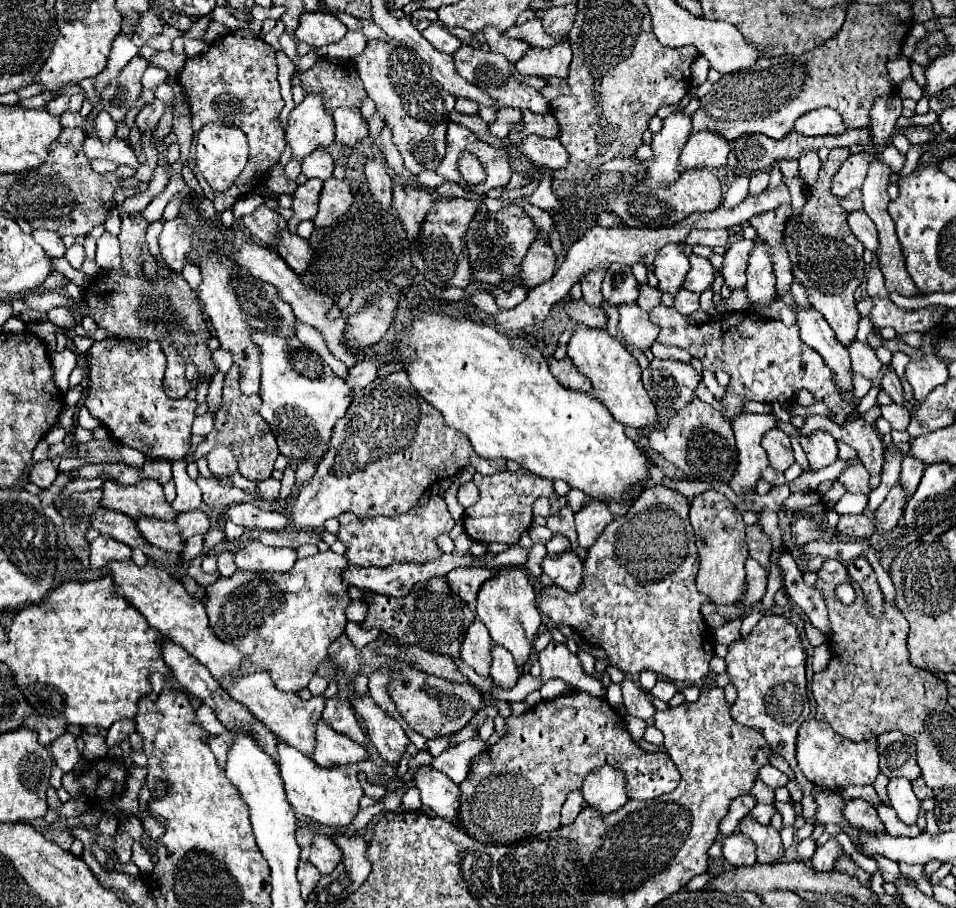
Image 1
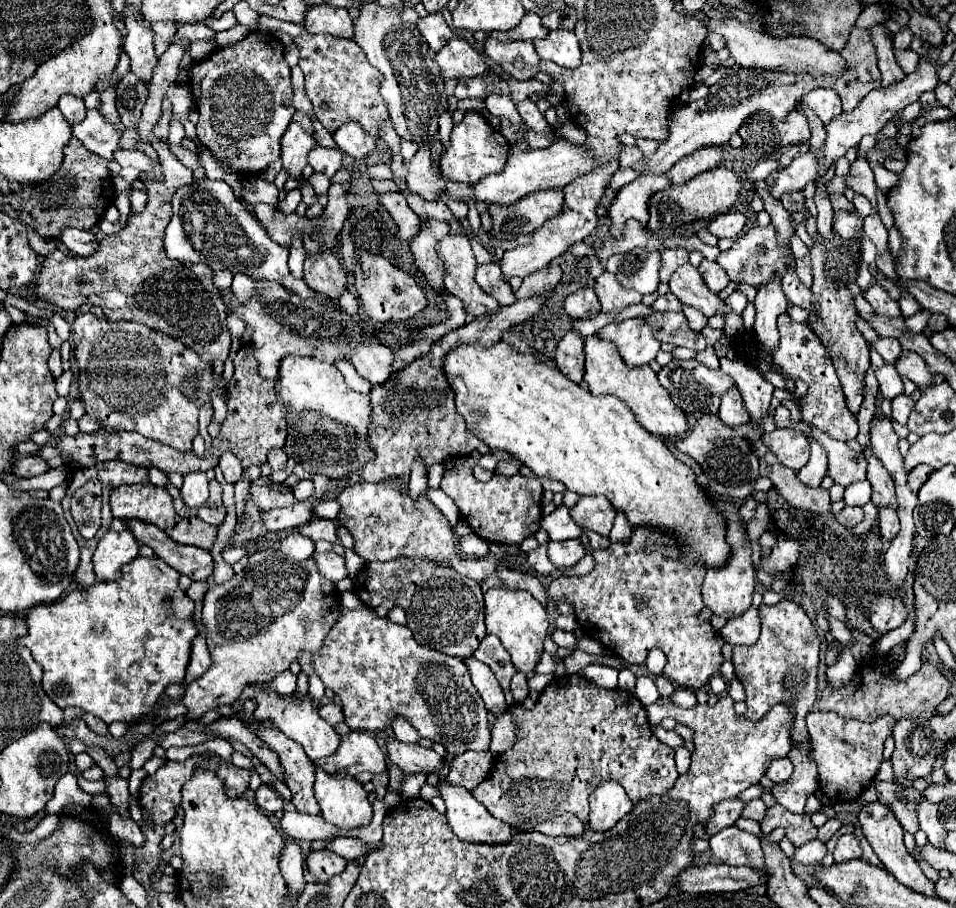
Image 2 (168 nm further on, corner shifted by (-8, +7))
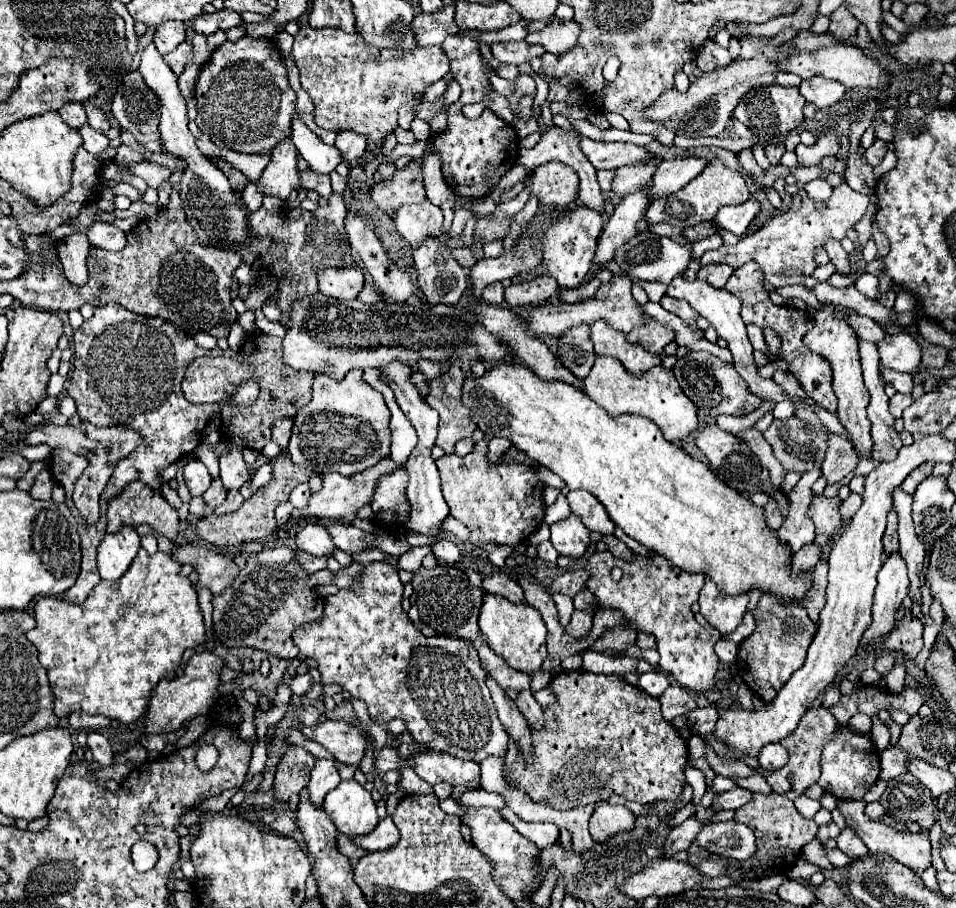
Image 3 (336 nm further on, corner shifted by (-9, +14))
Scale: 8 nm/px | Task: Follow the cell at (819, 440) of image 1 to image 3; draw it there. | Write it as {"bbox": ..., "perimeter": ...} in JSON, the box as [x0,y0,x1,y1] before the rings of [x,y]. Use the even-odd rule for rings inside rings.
{"bbox":[776,468,820,552],"perimeter":[[[812,468],[802,474],[798,484],[788,494],[790,500],[790,512],[784,524],[778,528],[776,536],[780,542],[784,542],[790,552],[798,552],[802,546],[814,542],[814,524],[808,516],[808,506],[812,500],[812,484],[820,478],[820,468]]]}

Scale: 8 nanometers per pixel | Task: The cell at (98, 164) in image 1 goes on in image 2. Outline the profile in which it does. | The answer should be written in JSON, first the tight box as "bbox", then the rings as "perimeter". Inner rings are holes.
{"bbox":[73,111,119,161],"perimeter":[[[87,111],[87,117],[83,123],[73,125],[73,135],[99,157],[105,157],[107,161],[113,159],[113,151],[119,147],[119,133],[115,127],[97,111]]]}

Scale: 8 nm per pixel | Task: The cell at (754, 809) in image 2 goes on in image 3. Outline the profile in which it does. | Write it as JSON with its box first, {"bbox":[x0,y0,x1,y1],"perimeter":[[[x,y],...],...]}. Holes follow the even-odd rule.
{"bbox":[712,788,752,810],"perimeter":[[[734,788],[730,792],[722,792],[714,798],[712,808],[722,808],[722,810],[738,810],[740,806],[748,804],[752,800],[752,792],[746,788]]]}

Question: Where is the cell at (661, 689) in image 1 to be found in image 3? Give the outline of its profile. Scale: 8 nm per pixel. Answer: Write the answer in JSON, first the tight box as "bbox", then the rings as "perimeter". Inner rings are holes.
{"bbox":[638,670,670,698],"perimeter":[[[656,670],[656,672],[640,674],[638,686],[640,686],[644,692],[648,692],[650,696],[658,698],[658,696],[670,686],[670,680],[668,680],[668,676],[666,676],[662,670]]]}

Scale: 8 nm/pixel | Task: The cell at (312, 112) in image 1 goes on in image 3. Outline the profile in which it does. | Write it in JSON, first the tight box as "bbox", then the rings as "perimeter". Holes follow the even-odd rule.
{"bbox":[258,136,300,200],"perimeter":[[[286,136],[280,144],[276,144],[270,156],[272,162],[266,166],[258,184],[262,186],[264,194],[272,194],[286,200],[288,194],[300,186],[300,176],[296,168],[298,152],[292,144],[292,138]]]}

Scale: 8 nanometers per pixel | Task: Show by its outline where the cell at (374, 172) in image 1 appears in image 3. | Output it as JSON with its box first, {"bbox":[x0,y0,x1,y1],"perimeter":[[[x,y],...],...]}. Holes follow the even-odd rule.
{"bbox":[394,200,442,248],"perimeter":[[[430,200],[398,208],[394,216],[398,232],[410,242],[412,248],[418,248],[428,236],[440,236],[442,220],[442,210],[434,206]]]}

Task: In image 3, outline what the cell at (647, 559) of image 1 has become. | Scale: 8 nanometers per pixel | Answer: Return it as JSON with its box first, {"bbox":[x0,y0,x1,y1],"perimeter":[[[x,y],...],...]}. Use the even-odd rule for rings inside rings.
{"bbox":[584,550,722,694],"perimeter":[[[608,550],[604,554],[592,554],[584,564],[584,570],[588,572],[586,588],[594,594],[596,608],[620,610],[628,628],[656,636],[660,668],[674,676],[682,688],[702,694],[716,686],[720,660],[714,652],[714,644],[722,636],[712,626],[700,626],[692,614],[692,604],[698,602],[698,592],[704,586],[704,574],[692,574],[676,568],[674,564],[664,564],[664,558],[656,554],[642,558],[642,562],[622,562]],[[612,568],[620,568],[624,572],[618,582],[610,578]]]}

